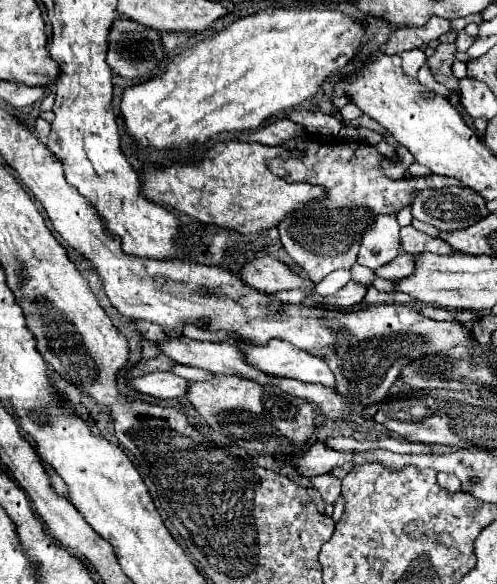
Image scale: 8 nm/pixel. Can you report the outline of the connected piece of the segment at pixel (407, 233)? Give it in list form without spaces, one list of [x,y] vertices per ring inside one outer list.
[[[407,225],[407,227],[401,227],[401,245],[407,253],[437,253],[437,255],[455,255],[457,251],[445,243],[443,239],[435,239],[435,237],[429,237],[421,231],[417,231],[415,227]]]

